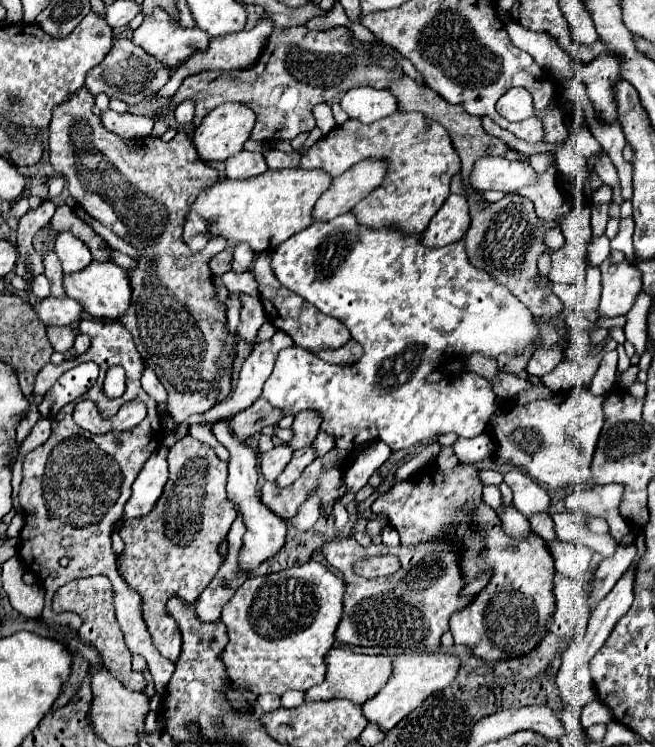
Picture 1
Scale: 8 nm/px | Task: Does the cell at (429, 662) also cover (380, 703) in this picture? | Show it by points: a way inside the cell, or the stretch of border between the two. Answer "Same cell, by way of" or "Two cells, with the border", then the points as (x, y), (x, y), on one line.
Same cell, by way of (407, 687)

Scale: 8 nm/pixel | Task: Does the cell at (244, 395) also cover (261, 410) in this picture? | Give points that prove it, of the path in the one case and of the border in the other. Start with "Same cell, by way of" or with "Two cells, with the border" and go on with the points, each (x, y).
Two cells, with the border (228, 420), (240, 413), (240, 411), (251, 407), (252, 403), (261, 396)

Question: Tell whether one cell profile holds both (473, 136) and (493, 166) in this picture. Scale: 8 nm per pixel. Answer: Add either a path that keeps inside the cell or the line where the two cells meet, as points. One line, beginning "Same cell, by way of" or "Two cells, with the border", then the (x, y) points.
Two cells, with the border (466, 181), (469, 179), (469, 176), (471, 176), (472, 169), (474, 168), (474, 163), (478, 159), (487, 156), (504, 156)

